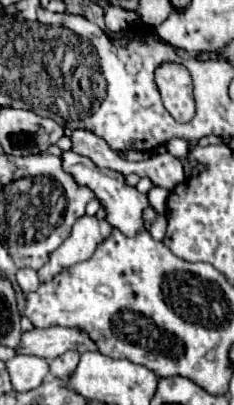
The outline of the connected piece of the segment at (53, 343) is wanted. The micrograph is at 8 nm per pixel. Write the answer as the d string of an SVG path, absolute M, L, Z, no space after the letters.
M54 325L54 327L46 327L46 329L24 331L22 339L16 347L16 353L36 355L46 361L52 361L54 357L58 357L70 349L74 349L78 353L98 351L98 347L94 347L94 341L84 331Z

